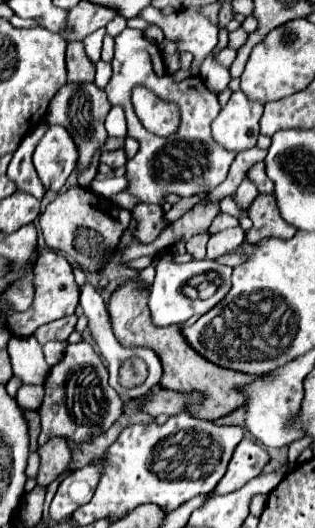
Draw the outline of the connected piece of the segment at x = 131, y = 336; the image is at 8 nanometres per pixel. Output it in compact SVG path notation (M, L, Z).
M129 281L113 293L113 297L109 301L113 333L117 335L117 339L121 339L121 343L125 343L125 347L149 347L149 349L157 351L157 357L161 359L161 367L163 367L163 377L161 377L159 385L163 389L171 389L171 391L179 391L179 393L199 391L203 395L203 401L199 405L189 407L189 413L193 413L193 417L197 417L197 419L215 421L219 417L233 413L235 409L243 407L245 395L241 395L241 391L237 391L237 387L245 387L245 385L253 383L253 379L261 379L261 375L245 375L239 371L215 367L213 363L203 359L199 353L195 353L185 343L185 337L181 335L177 325L155 327L149 317L149 307L147 307L149 289L143 289L143 291L135 291L135 289L137 289L137 283Z

